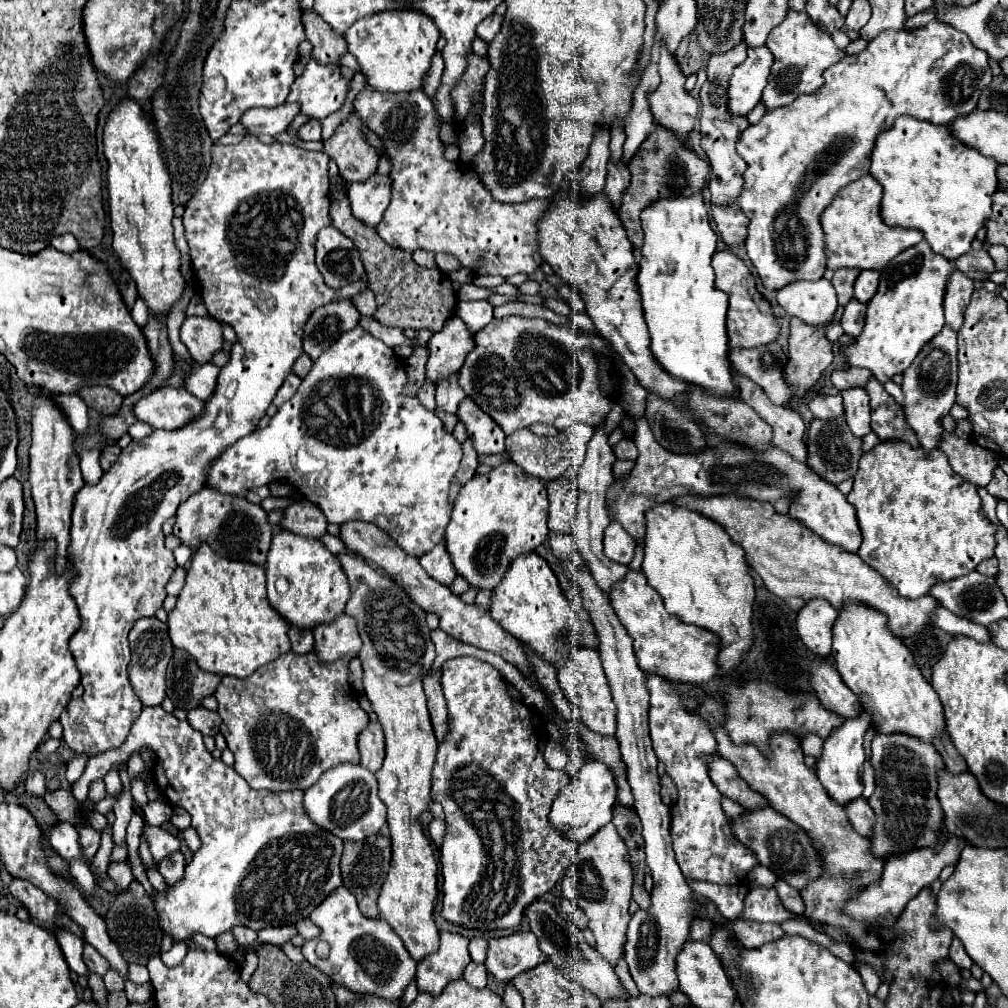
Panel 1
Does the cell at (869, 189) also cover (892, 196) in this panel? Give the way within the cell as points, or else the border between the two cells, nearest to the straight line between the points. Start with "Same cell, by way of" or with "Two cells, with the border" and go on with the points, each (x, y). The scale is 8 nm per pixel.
Two cells, with the border (869, 175), (873, 176), (883, 187), (879, 214), (885, 221), (885, 224), (892, 227), (920, 230), (923, 233), (924, 239)

